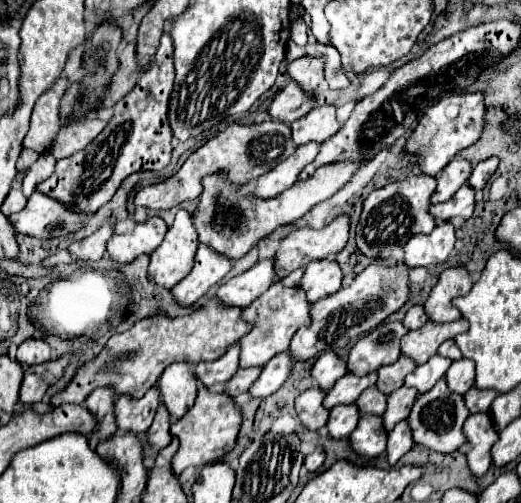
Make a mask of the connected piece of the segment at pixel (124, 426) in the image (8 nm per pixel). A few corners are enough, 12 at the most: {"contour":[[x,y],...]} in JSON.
{"contour":[[158,389],[136,401],[118,397],[114,409],[118,429],[144,433],[158,405]]}

